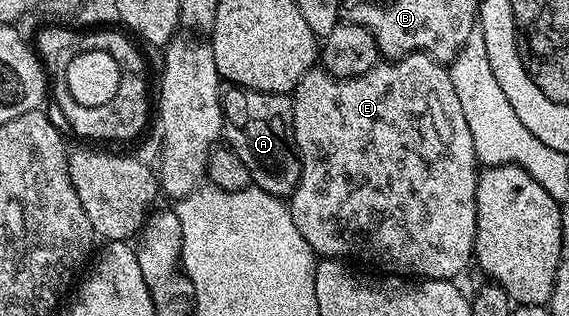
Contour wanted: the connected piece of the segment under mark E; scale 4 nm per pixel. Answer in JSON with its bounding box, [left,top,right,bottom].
[290,51,478,281]

